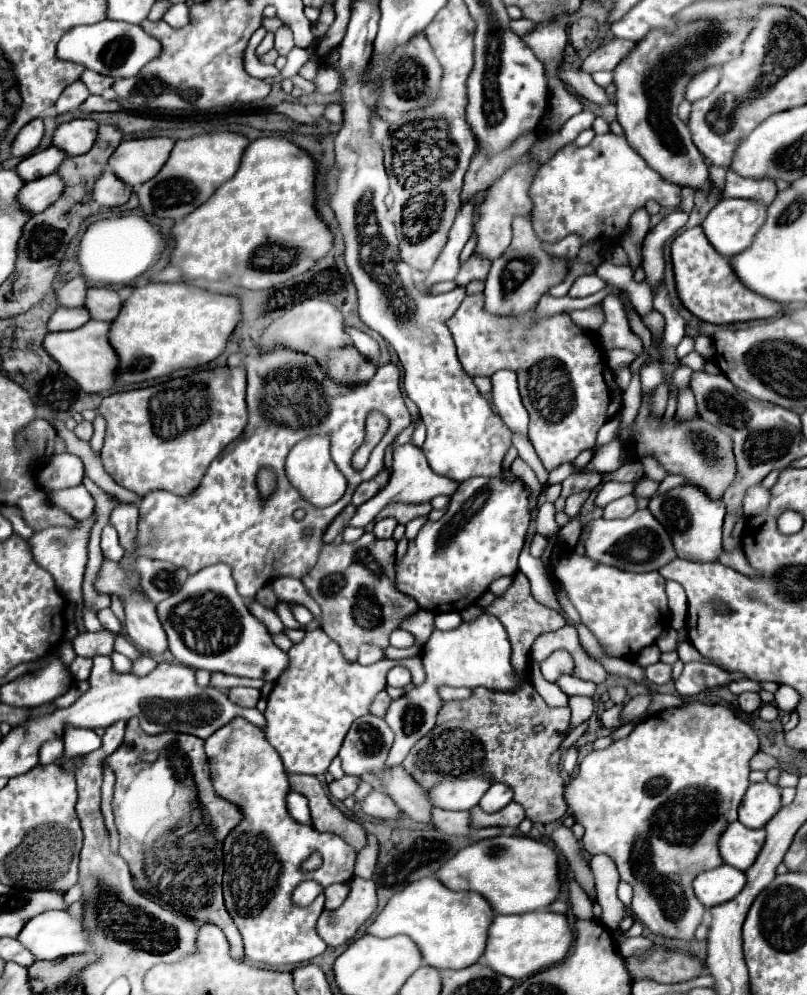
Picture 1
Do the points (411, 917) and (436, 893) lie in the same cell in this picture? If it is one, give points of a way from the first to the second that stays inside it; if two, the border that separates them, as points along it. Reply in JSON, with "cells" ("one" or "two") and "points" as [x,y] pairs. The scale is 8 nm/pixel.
{"cells":"one","points":[[423,895]]}

